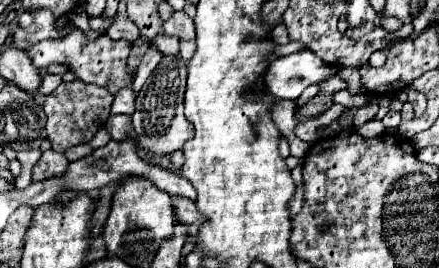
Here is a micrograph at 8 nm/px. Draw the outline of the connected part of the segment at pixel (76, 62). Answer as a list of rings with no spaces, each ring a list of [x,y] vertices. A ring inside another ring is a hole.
[[[73,28],[63,38],[41,40],[37,44],[31,44],[27,48],[27,54],[29,54],[33,66],[39,70],[47,68],[49,64],[65,64],[77,74],[79,80],[99,84],[99,86],[107,86],[111,94],[117,94],[119,88],[129,84],[129,74],[127,74],[129,50],[131,50],[131,44],[125,40],[111,40],[107,34],[101,34],[99,38],[91,40],[79,28]],[[109,84],[113,84],[113,86],[109,86]]]

